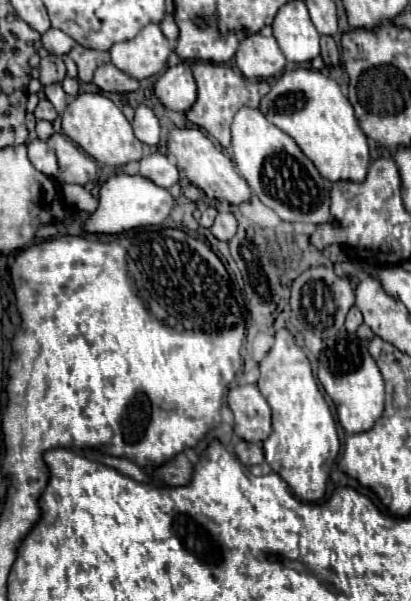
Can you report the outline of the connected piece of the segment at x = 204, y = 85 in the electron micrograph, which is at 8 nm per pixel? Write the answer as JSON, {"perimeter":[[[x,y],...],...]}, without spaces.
{"perimeter":[[[196,63],[192,71],[194,71],[196,85],[198,85],[198,99],[196,99],[194,107],[186,113],[186,117],[200,129],[206,129],[224,149],[228,149],[232,117],[236,115],[236,111],[240,107],[258,107],[260,99],[270,91],[270,85],[266,81],[246,81],[242,75],[238,75],[228,65]]]}

